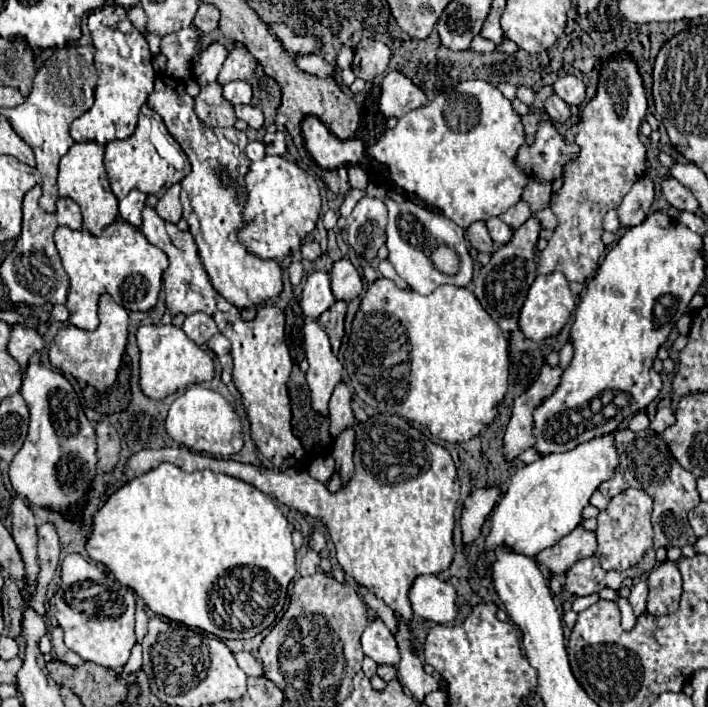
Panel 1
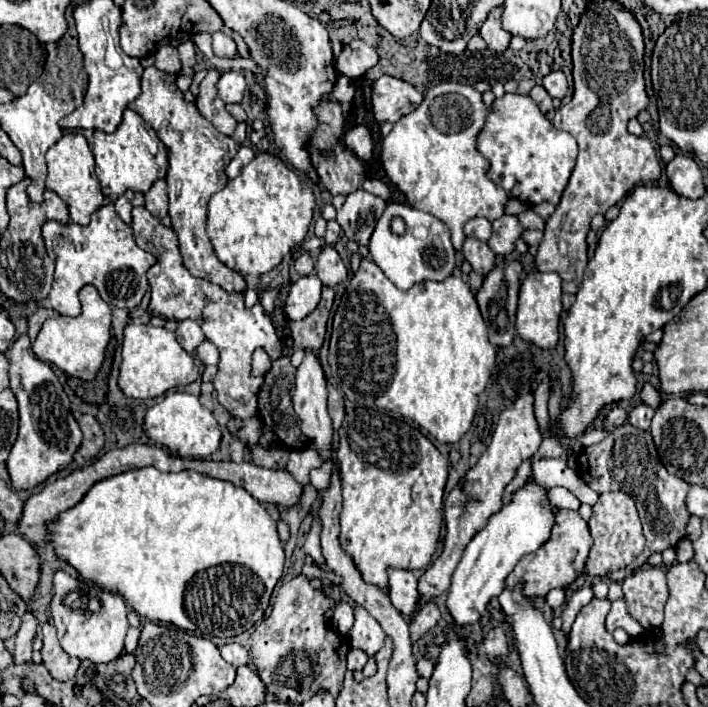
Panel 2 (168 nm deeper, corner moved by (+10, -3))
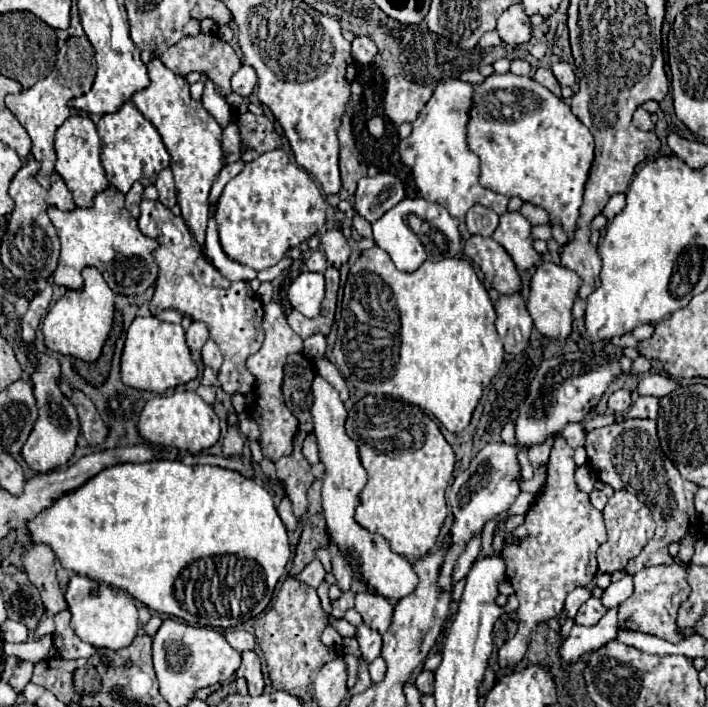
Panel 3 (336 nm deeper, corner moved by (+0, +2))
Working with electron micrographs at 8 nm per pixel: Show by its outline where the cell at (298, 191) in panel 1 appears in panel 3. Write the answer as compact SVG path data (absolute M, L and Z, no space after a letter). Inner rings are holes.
M282 148L244 164L244 170L226 184L216 206L222 250L228 258L254 270L278 264L288 248L296 248L314 236L324 226L324 220L326 202L318 186Z

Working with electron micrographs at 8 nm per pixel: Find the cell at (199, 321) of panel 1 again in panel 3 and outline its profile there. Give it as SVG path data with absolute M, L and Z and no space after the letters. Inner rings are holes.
M192 322L192 326L186 330L186 342L192 352L200 352L208 338L208 328L202 322Z

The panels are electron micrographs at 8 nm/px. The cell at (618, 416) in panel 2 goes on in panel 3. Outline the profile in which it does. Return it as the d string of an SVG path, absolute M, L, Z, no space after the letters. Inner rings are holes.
M616 390L614 394L610 394L608 398L608 410L622 414L630 408L630 390Z

